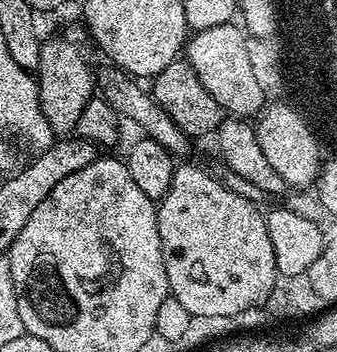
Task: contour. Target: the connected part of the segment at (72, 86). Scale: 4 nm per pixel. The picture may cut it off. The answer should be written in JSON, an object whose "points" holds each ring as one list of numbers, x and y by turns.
{"points":[[82,28,67,29,60,37,51,37,42,42,40,47,37,84,39,86,39,102,41,111,56,135,74,134,77,119,81,119,81,111,85,111,85,103,96,92,96,74,91,71,87,62,87,49,83,46,85,33]]}

